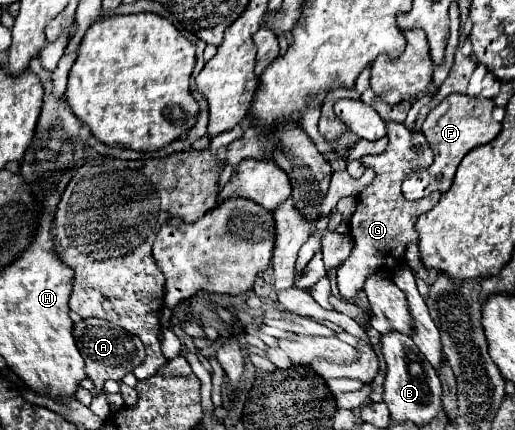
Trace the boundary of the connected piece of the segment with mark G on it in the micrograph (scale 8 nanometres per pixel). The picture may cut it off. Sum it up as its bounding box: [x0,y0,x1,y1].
[337,122,441,300]

